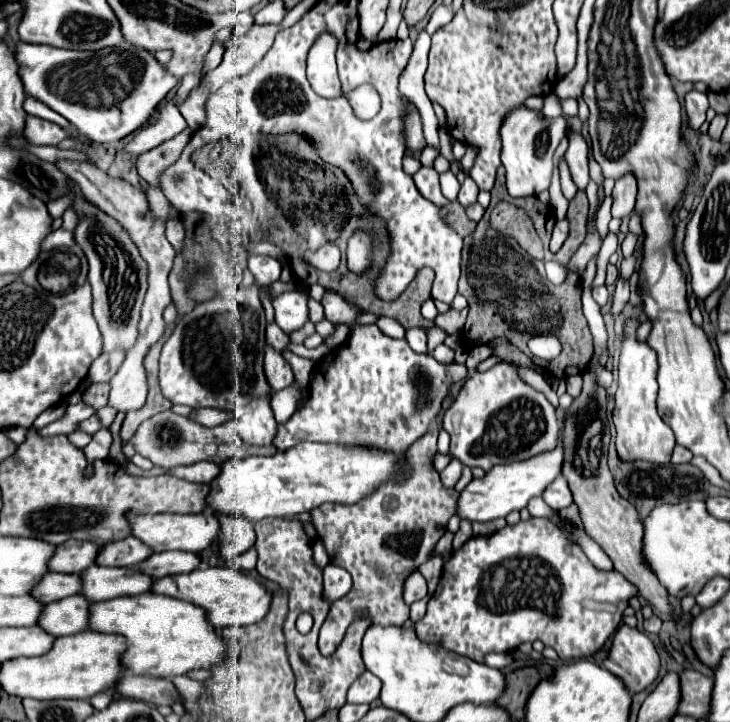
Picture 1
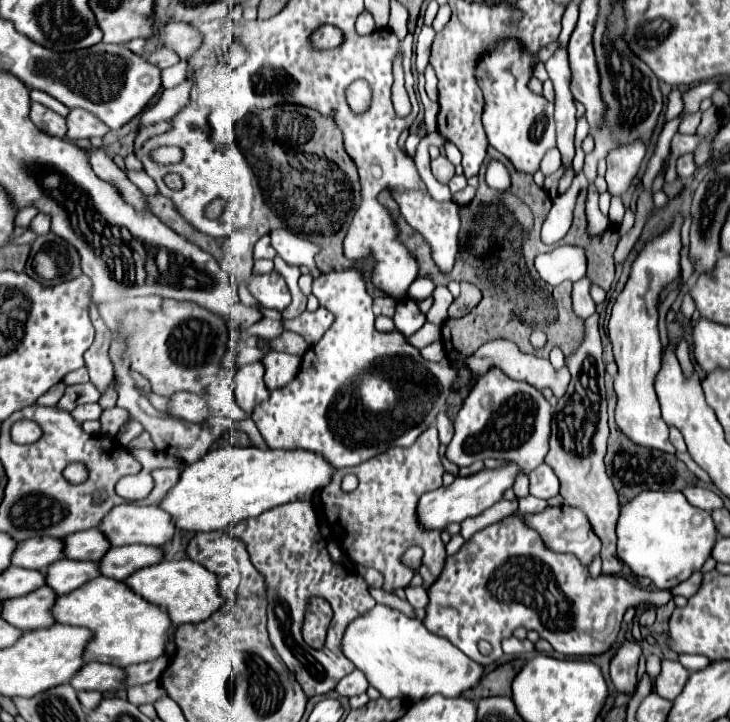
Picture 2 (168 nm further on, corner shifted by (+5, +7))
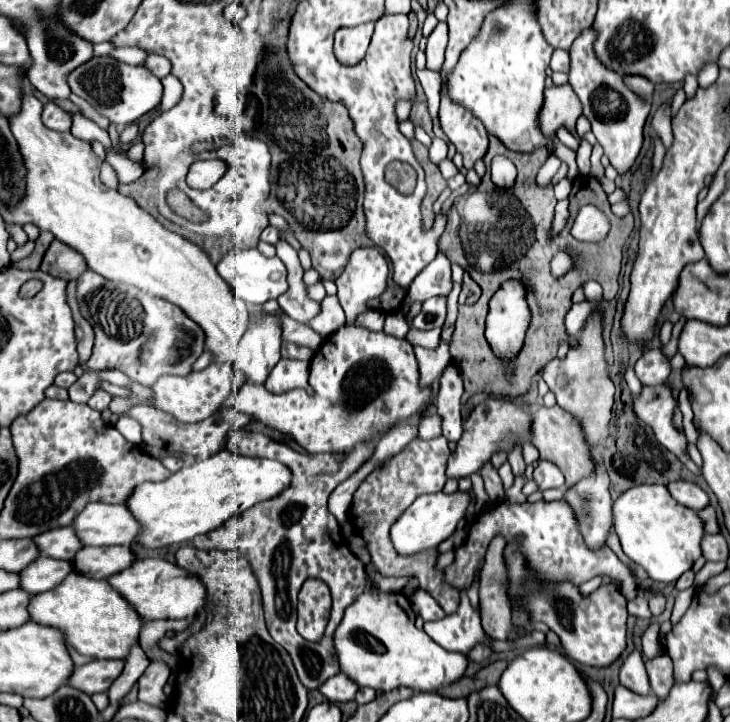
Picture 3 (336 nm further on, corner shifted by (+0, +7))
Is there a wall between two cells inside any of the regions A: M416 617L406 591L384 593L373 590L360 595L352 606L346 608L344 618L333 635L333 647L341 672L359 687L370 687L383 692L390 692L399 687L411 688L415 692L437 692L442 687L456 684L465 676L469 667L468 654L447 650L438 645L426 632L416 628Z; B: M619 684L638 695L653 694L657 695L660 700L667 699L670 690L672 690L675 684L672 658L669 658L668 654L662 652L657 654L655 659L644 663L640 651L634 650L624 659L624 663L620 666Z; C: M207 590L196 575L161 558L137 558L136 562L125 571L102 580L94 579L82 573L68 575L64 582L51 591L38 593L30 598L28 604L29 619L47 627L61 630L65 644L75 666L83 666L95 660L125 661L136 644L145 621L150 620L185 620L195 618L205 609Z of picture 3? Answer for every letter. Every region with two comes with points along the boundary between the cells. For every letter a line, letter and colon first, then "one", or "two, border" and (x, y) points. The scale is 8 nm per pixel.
A: one
B: two, border (645, 663), (644, 668), (651, 693)
C: two, border (107, 578), (106, 580), (111, 586), (145, 620)

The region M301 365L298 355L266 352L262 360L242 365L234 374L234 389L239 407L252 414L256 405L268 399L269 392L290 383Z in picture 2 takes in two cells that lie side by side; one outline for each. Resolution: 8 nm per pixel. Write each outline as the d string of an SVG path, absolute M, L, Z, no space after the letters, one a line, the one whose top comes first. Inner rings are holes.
M266 352L262 357L264 364L264 383L271 392L290 383L297 376L301 365L298 355L283 352Z
M262 360L242 365L234 374L234 389L239 407L252 414L256 405L268 399L269 390L264 383L264 364Z

